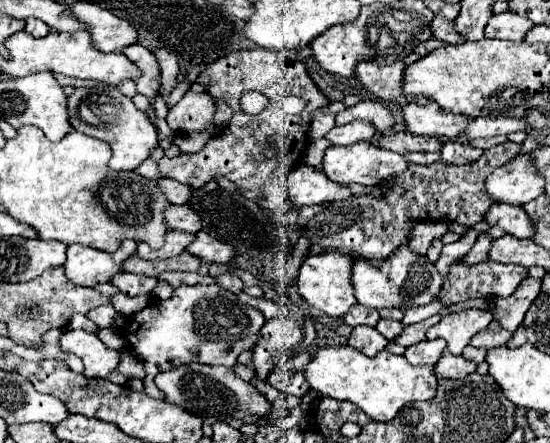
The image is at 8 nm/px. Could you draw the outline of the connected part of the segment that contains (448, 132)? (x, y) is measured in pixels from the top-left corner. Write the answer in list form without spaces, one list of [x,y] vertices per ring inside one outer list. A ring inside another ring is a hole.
[[[436,102],[420,104],[406,104],[402,108],[404,132],[416,136],[436,136],[442,140],[450,140],[460,136],[460,128],[464,128],[464,114],[444,112]]]

